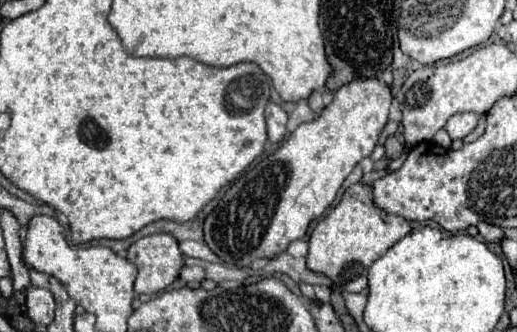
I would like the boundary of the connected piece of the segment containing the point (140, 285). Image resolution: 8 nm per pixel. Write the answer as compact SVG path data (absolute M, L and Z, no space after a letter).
M155 233L135 241L127 251L127 261L139 271L135 293L159 293L169 287L183 267L183 255L173 235Z

